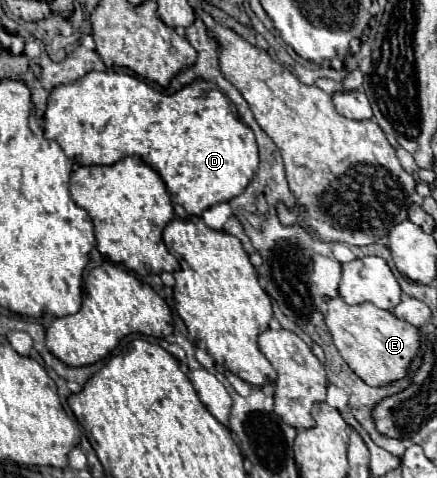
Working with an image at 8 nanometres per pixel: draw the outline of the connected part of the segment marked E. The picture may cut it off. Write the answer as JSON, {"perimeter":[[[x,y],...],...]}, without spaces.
{"perimeter":[[[329,298],[325,324],[339,354],[363,382],[369,382],[369,386],[385,386],[403,378],[419,350],[419,330],[415,326],[369,302],[351,306],[341,298]]]}

